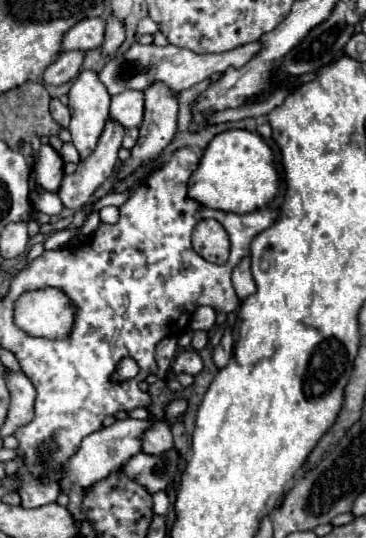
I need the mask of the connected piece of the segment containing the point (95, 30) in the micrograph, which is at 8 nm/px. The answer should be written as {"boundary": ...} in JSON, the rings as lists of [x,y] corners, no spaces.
{"boundary":[[[86,18],[70,28],[62,40],[62,52],[68,50],[92,50],[102,46],[104,40],[104,18]]]}

